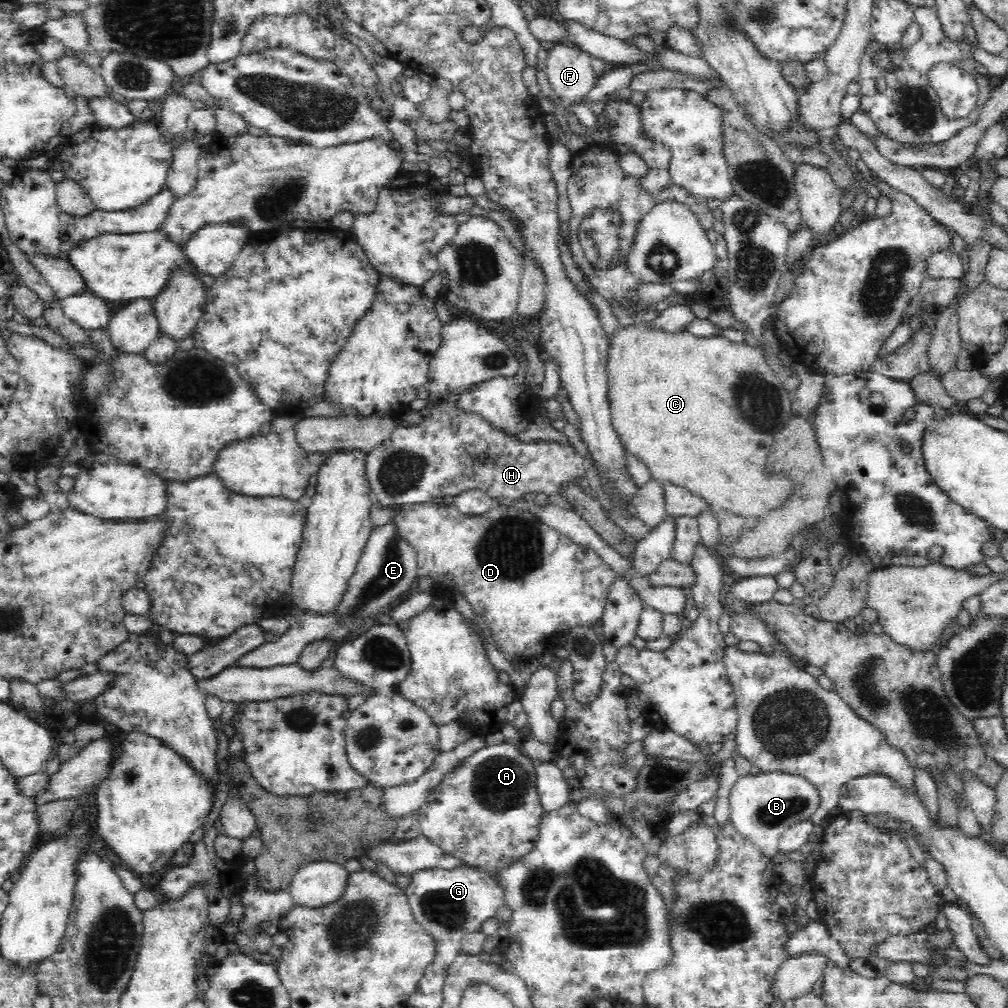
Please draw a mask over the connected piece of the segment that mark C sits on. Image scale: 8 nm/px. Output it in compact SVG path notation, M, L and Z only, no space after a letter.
M652 321L638 322L630 326L617 325L609 334L607 348L606 375L608 376L608 400L611 423L620 439L622 446L630 456L646 465L651 478L662 482L680 486L692 494L702 497L713 508L724 508L745 517L760 516L771 508L777 507L790 490L789 482L783 476L768 476L763 473L768 451L771 449L774 436L786 428L793 414L791 411L791 393L785 389L783 383L776 378L774 372L766 363L763 351L750 347L748 341L733 343L726 337L702 338L684 329L682 332L671 333L656 327Z

